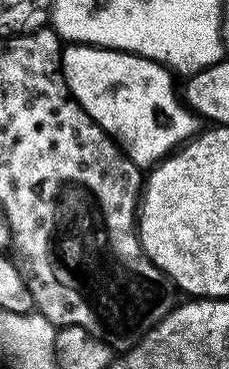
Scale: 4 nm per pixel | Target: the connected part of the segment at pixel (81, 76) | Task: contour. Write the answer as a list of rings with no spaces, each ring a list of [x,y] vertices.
[[[87,45],[65,46],[60,63],[72,98],[116,140],[128,160],[141,169],[155,167],[189,139],[195,139],[201,130],[201,120],[182,102],[178,83],[176,87],[173,72],[165,64],[128,51]]]

